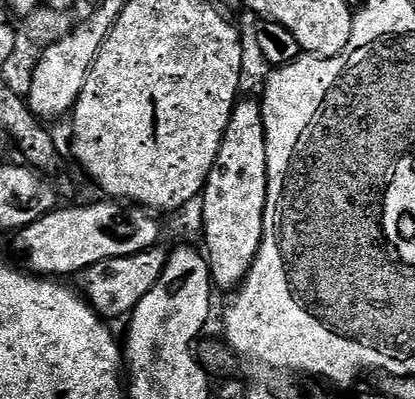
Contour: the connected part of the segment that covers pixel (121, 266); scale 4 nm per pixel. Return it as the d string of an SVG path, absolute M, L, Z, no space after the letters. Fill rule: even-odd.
M164 245L152 246L149 250L139 252L135 256L123 256L115 260L99 260L91 268L82 270L79 275L80 289L86 302L92 306L102 319L121 318L132 314L133 309L155 288L159 276L163 276L163 268L169 259L169 250ZM85 289L85 290L84 290Z

